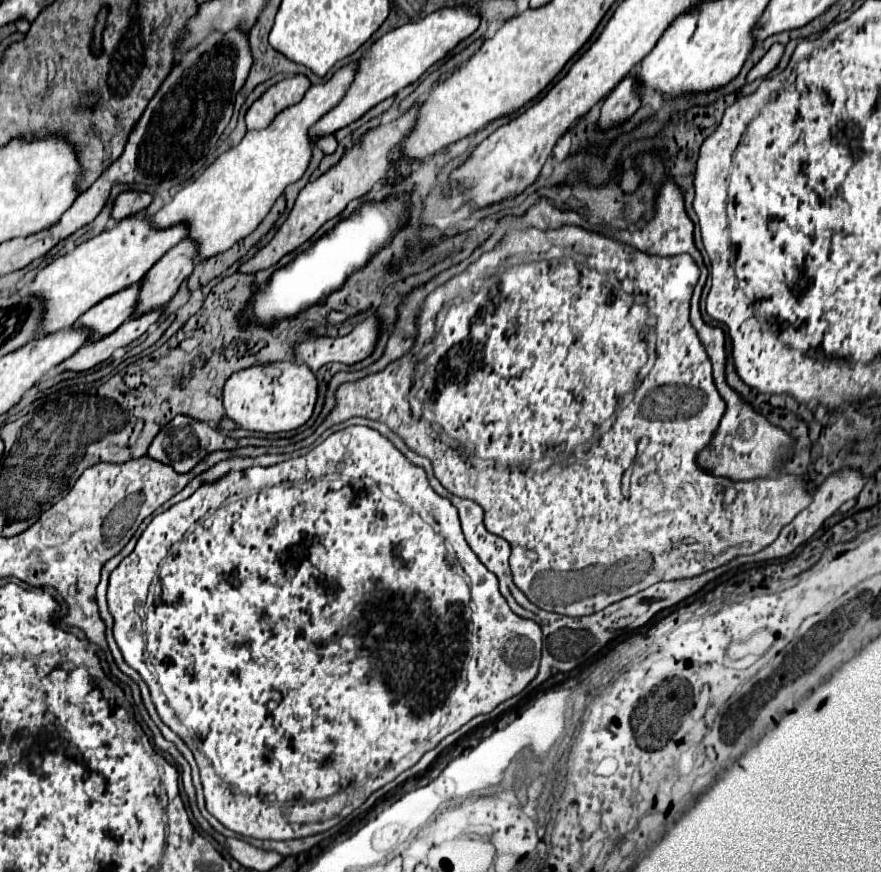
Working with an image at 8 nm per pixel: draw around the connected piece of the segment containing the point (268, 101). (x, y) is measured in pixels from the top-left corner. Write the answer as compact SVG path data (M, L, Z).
M294 75L272 85L246 113L246 127L248 129L264 129L272 123L272 119L284 111L286 107L298 103L304 93L308 91L310 81L304 75Z

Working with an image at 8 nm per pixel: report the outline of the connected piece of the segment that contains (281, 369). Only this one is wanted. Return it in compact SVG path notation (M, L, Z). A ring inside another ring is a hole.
M282 361L248 367L234 373L224 385L224 409L236 425L260 433L280 433L302 427L314 411L318 399L318 379L306 363Z

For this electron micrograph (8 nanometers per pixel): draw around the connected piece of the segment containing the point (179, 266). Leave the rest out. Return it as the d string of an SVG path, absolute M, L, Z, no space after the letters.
M180 241L154 263L154 267L142 279L138 303L134 305L132 313L134 319L154 311L156 307L164 307L176 295L180 283L188 279L194 269L194 253L196 249L192 241Z

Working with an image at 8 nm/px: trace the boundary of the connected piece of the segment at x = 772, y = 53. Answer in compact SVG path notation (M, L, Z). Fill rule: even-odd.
M780 43L772 45L772 47L770 47L770 51L760 59L760 63L752 67L752 71L748 73L746 81L748 81L748 83L752 83L752 81L754 81L754 79L758 79L758 77L762 77L762 79L764 79L770 71L774 71L774 69L778 67L778 63L780 63L780 59L782 59L782 53L784 53L784 45L780 45Z

